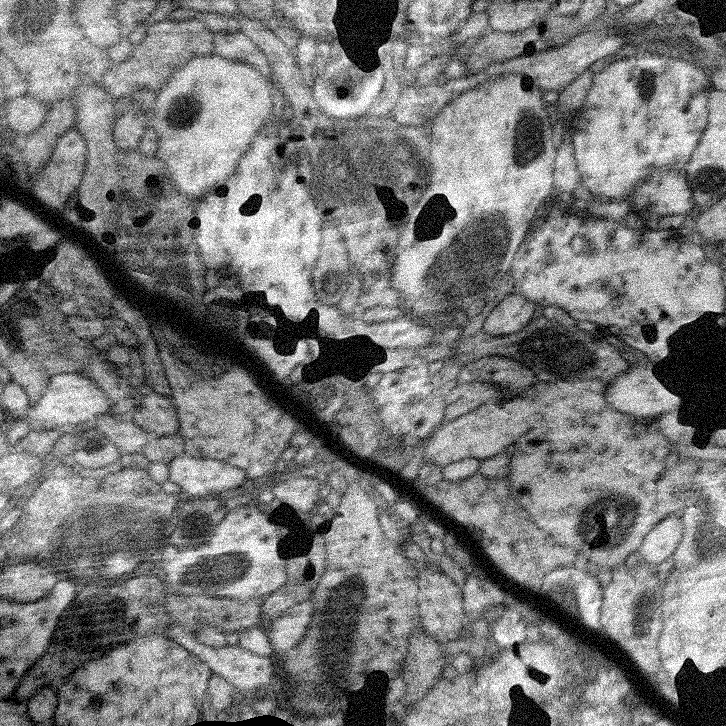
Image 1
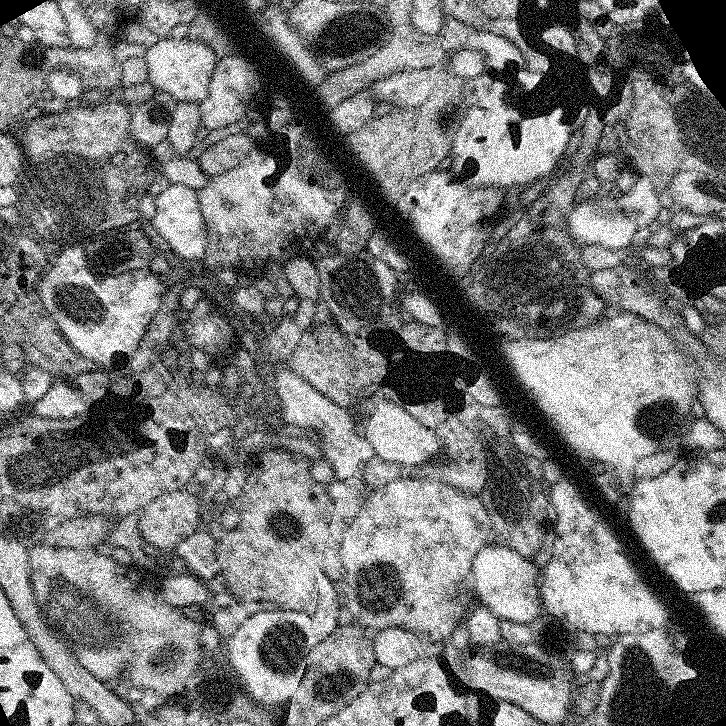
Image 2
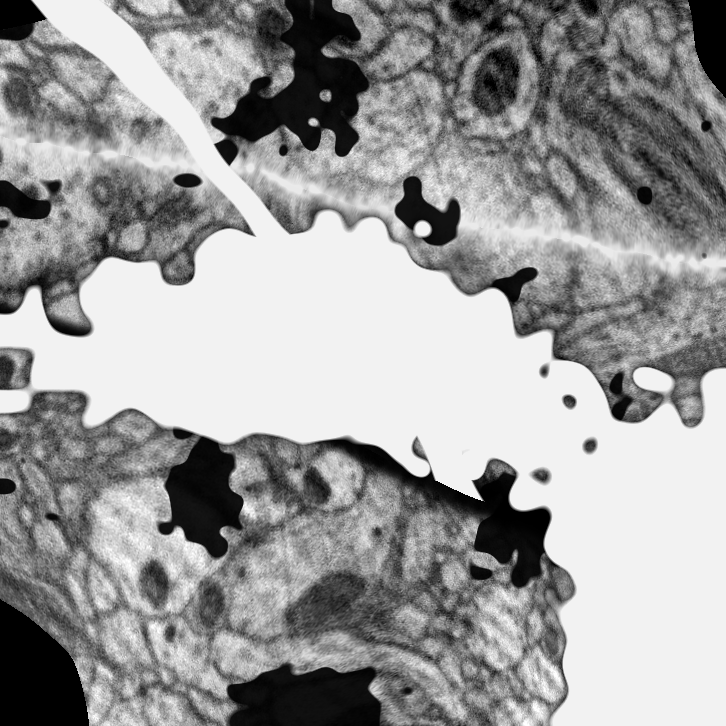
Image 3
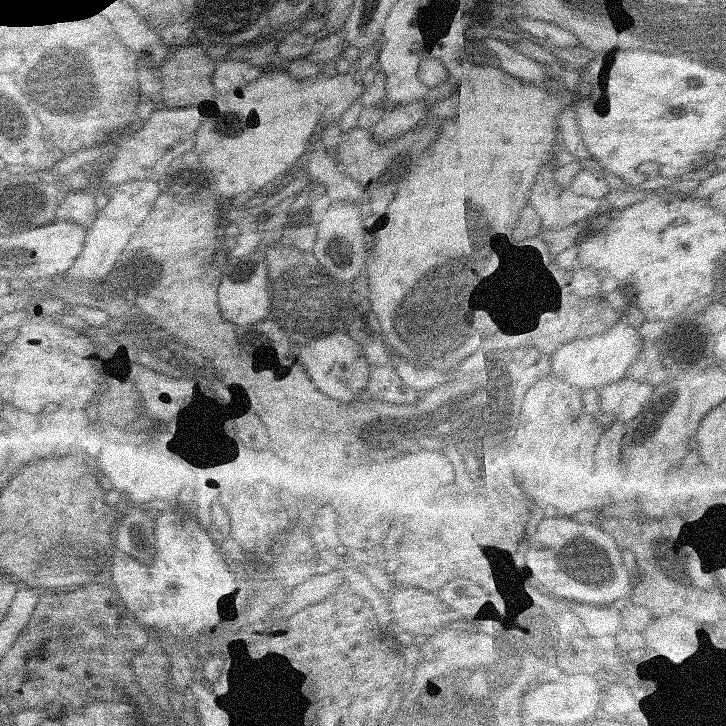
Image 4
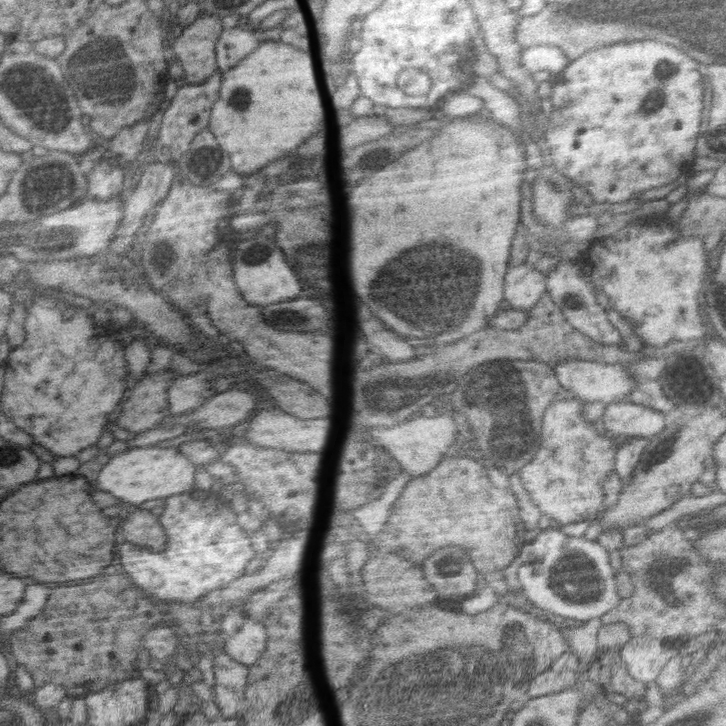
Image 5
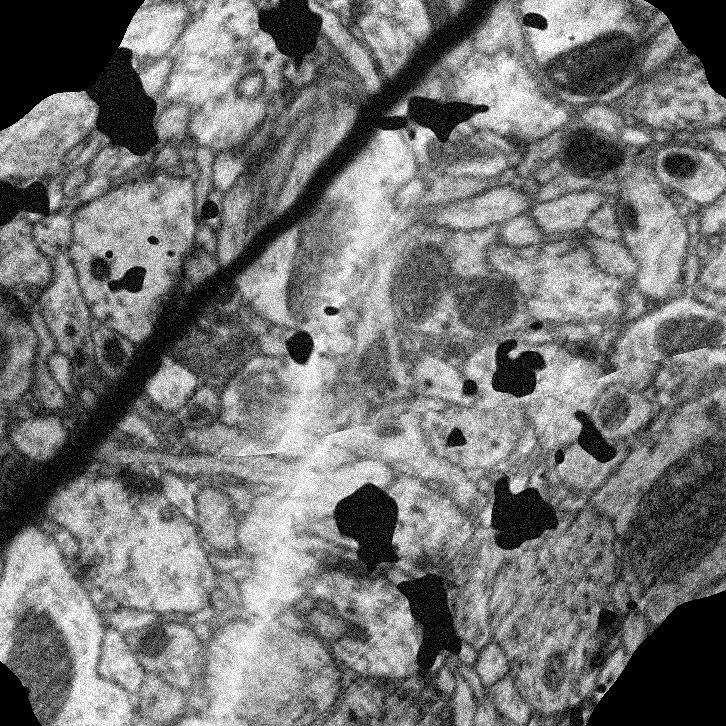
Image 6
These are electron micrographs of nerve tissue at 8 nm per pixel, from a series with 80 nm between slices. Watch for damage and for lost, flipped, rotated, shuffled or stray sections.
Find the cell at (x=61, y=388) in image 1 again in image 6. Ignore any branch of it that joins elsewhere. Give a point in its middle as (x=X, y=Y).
(x=120, y=661)

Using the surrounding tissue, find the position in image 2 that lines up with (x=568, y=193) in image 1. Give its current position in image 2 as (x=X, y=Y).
(x=621, y=485)

